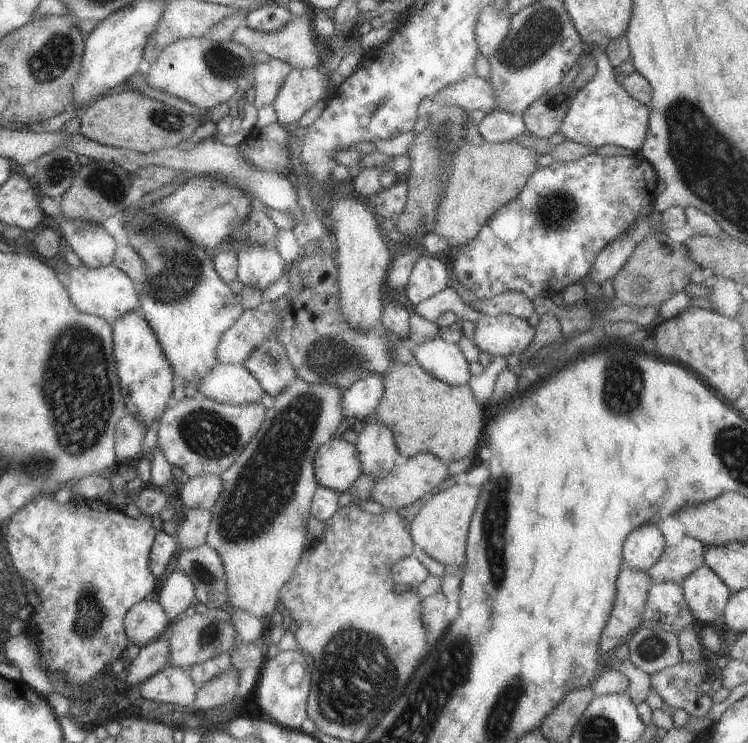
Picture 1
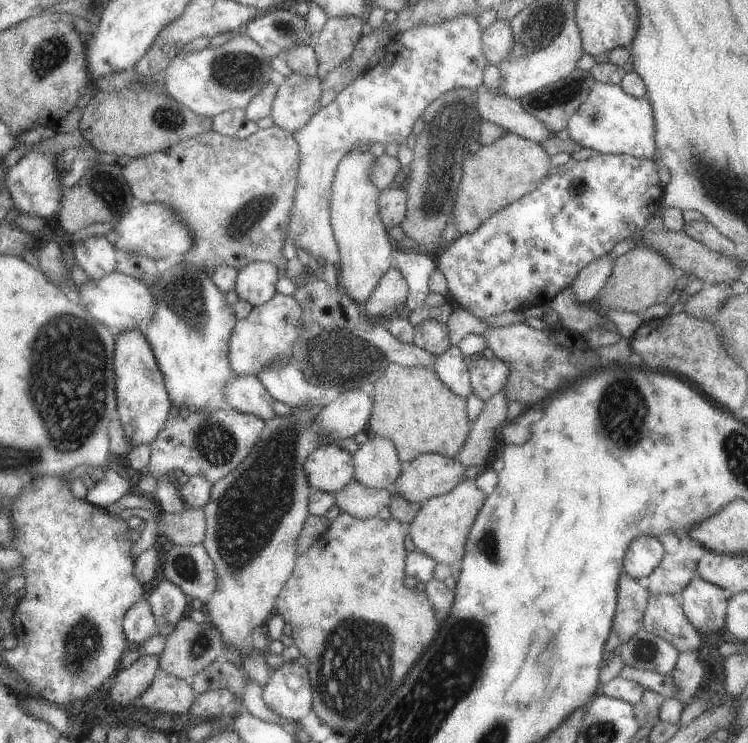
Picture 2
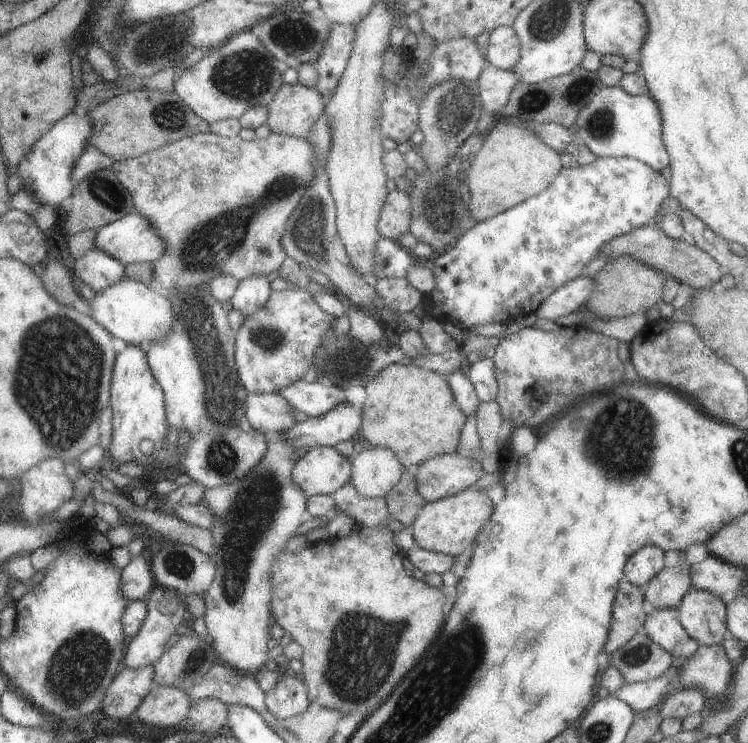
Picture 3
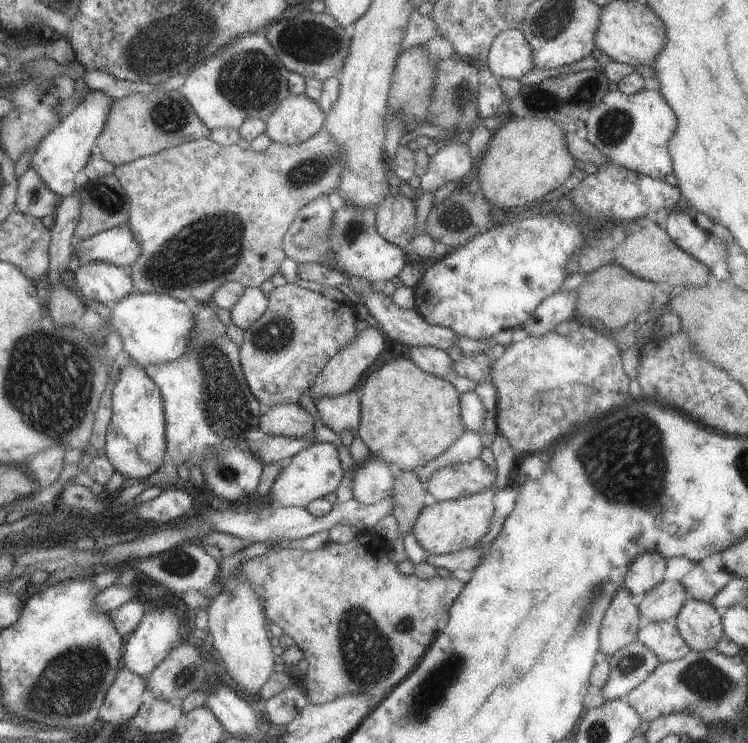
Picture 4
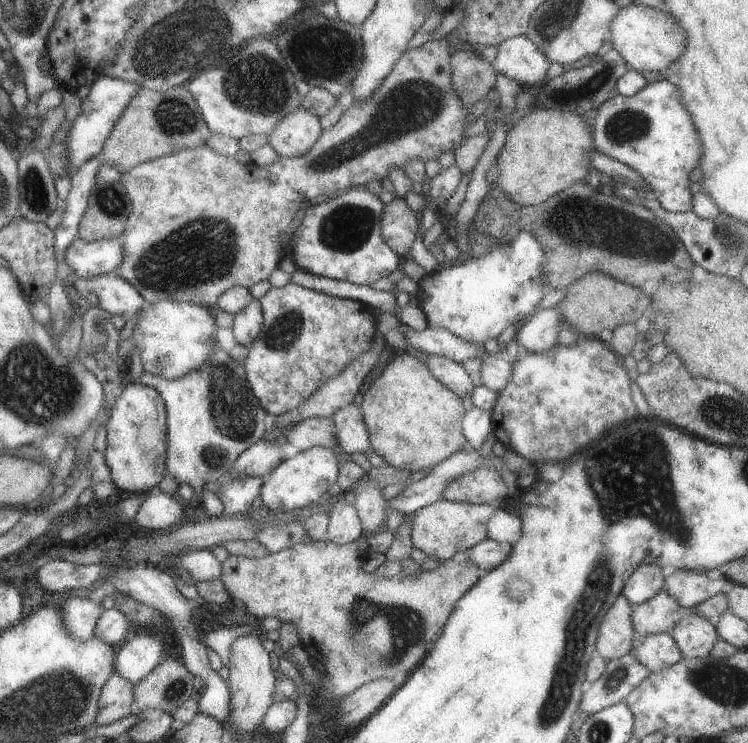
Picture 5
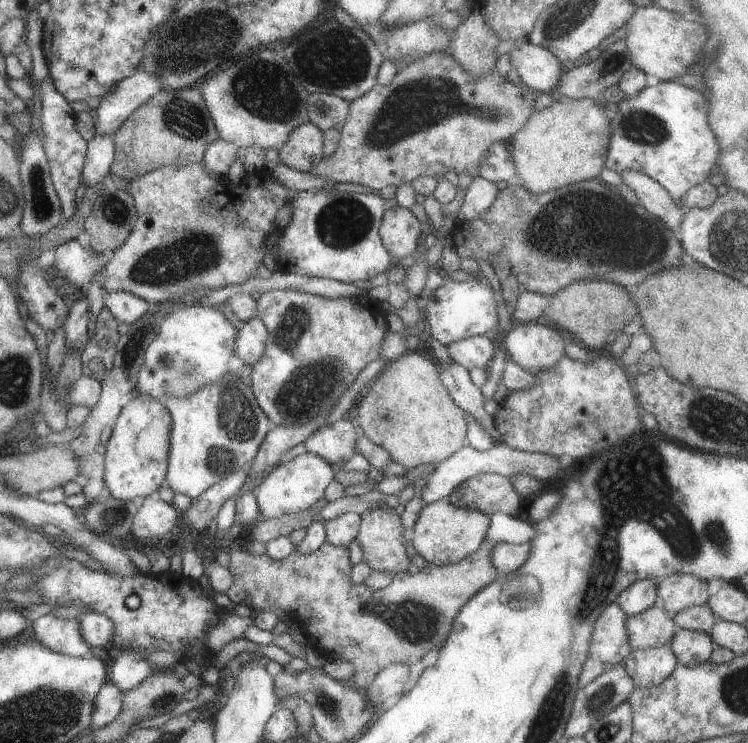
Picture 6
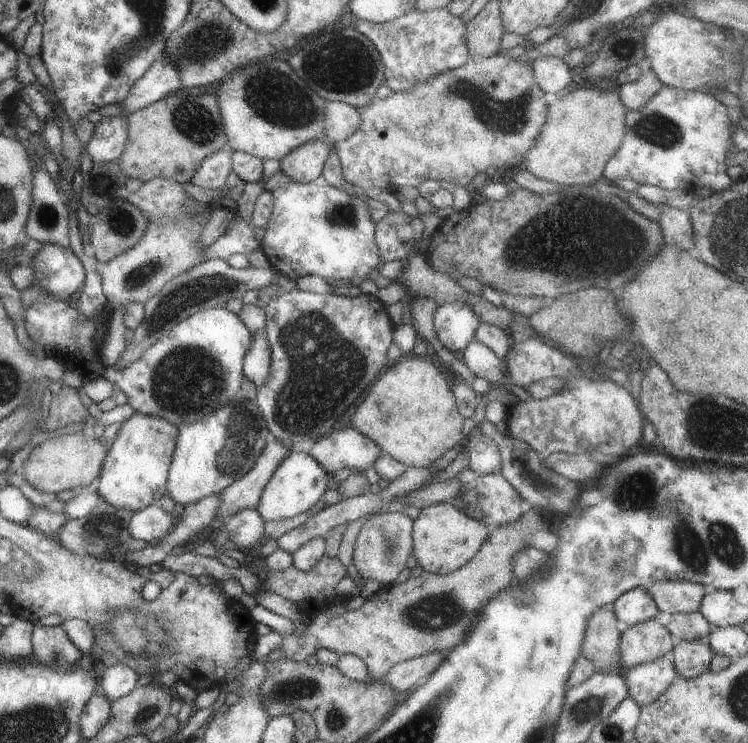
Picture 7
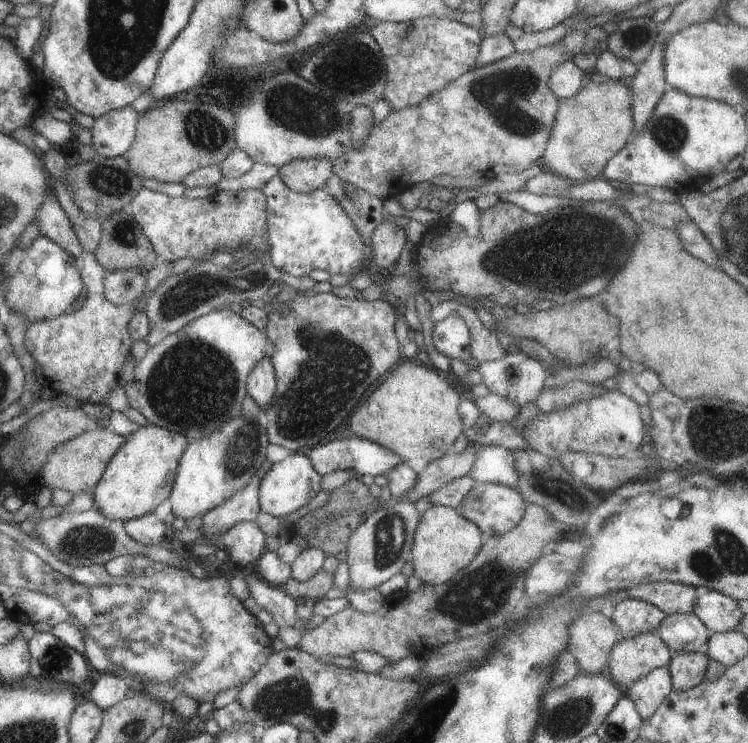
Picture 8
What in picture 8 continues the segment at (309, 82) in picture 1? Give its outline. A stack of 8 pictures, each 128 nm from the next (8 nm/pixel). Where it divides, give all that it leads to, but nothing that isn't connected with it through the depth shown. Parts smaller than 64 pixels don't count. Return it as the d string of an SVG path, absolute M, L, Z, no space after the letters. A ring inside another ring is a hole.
M327 158L296 159L279 168L279 177L288 188L306 194L323 188L333 175L333 162Z

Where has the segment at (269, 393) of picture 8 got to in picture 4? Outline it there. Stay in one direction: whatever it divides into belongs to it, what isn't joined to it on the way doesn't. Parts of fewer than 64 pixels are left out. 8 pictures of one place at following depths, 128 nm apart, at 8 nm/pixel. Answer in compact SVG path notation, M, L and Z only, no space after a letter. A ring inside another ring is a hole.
M245 287L232 308L231 322L245 331L264 314L266 307L267 294L263 294L258 287Z

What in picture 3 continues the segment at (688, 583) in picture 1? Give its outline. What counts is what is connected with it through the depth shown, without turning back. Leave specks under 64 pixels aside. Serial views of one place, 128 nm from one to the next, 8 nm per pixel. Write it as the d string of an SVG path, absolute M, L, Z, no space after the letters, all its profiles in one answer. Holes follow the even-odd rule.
M691 587L677 606L680 624L699 645L720 645L726 634L726 605L708 591Z

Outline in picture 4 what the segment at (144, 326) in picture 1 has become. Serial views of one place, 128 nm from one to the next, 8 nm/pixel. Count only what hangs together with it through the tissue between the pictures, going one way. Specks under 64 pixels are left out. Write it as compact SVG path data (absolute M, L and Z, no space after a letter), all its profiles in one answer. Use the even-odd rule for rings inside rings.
M136 362L120 364L119 374L113 386L111 394L112 416L107 428L105 440L105 457L112 463L115 472L119 472L127 478L144 480L156 474L162 466L165 454L165 416L161 390L156 383L145 373L145 369Z

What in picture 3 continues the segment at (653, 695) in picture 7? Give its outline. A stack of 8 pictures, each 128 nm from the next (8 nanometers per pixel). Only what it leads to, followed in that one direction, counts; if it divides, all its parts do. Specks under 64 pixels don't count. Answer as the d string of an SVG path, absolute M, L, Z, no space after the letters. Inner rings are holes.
M648 608L643 627L648 638L666 649L673 658L687 659L698 650L699 644L680 624L677 608Z

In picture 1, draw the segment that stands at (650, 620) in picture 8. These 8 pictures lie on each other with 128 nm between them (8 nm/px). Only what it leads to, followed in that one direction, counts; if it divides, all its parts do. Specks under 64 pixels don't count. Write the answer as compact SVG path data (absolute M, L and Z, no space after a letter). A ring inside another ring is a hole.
M648 522L632 530L623 547L623 561L629 568L648 571L658 563L665 549L664 534L657 524Z

